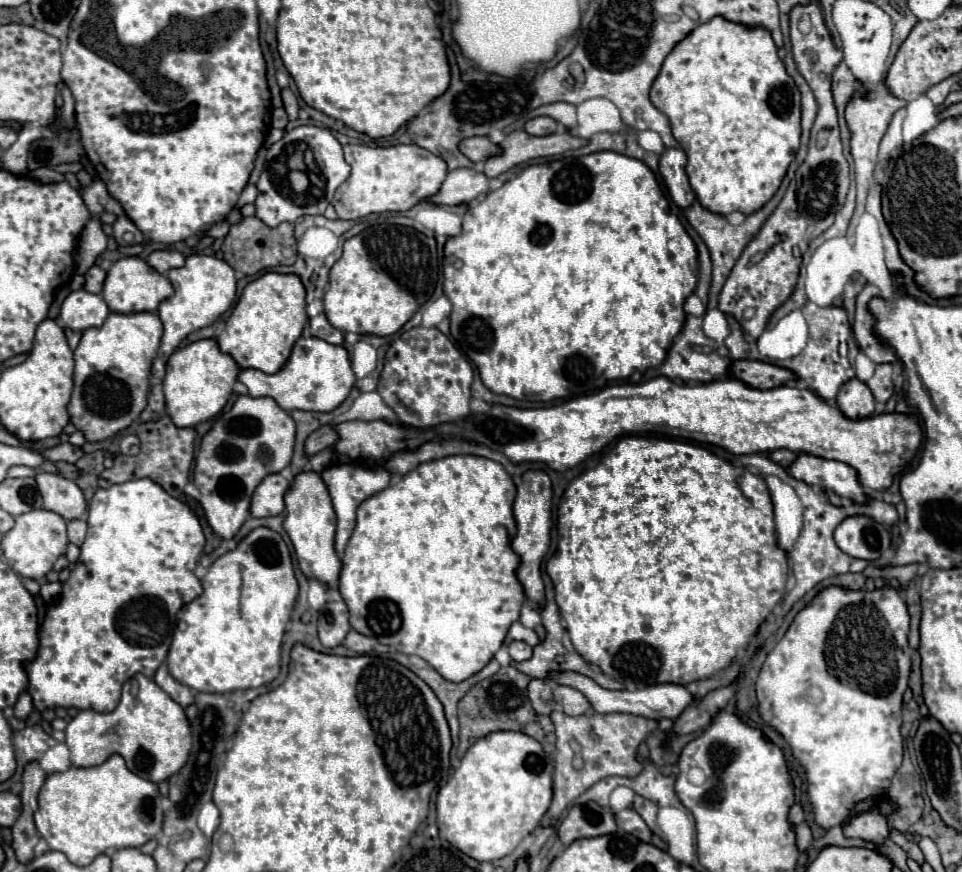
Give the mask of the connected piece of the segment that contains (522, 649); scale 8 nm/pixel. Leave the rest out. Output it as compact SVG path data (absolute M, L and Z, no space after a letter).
M511 642L509 644L509 654L515 662L523 662L523 660L529 660L533 656L533 648L525 642Z

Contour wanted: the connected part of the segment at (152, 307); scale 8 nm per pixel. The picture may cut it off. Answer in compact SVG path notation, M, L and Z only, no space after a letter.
M127 256L117 262L107 270L107 278L103 284L103 298L113 312L129 314L129 312L155 312L157 306L173 294L173 286L167 276L155 272L143 258L137 256Z

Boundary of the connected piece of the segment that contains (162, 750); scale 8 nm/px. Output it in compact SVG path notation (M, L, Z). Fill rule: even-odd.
M135 674L131 680L127 680L123 684L121 702L113 712L99 714L95 710L81 710L69 722L65 736L67 736L65 742L71 752L73 766L99 766L109 756L119 754L119 756L123 756L123 760L131 772L135 772L137 776L151 780L155 784L169 780L175 772L179 772L179 768L185 766L189 752L191 752L191 724L189 724L183 708L169 694L165 694L151 678L147 678L143 674Z

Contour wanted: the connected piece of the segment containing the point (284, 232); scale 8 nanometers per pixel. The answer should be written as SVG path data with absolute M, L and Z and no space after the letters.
M255 216L243 218L239 224L233 224L221 244L221 250L223 250L225 262L233 270L239 270L243 274L257 274L257 272L263 272L263 270L279 266L279 264L291 264L291 262L295 262L295 256L297 256L291 224L281 224L277 228L269 228Z

